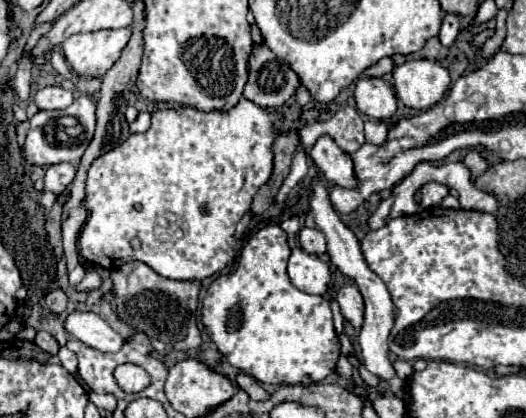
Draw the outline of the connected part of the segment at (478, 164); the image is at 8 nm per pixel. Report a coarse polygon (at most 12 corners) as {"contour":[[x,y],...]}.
{"contour":[[476,149],[464,157],[464,165],[470,169],[472,181],[488,169]]}

